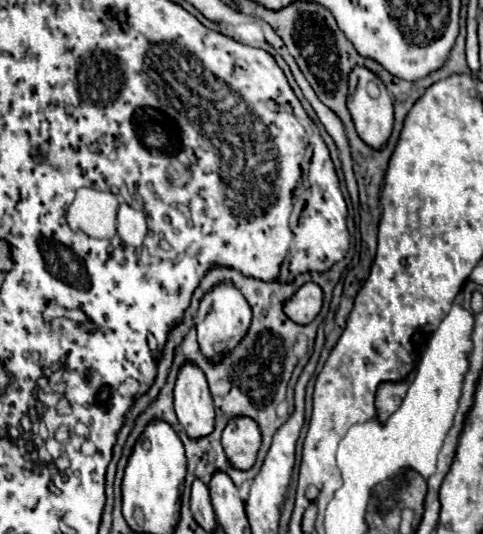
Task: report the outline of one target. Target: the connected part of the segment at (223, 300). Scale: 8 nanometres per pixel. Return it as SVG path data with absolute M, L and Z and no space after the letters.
M218 283L216 287L212 287L200 299L198 313L196 313L198 343L202 353L210 359L220 359L222 353L234 349L240 343L240 339L250 327L250 319L252 319L252 311L248 307L248 301L244 299L244 295L240 295L240 291L236 291L232 283Z

